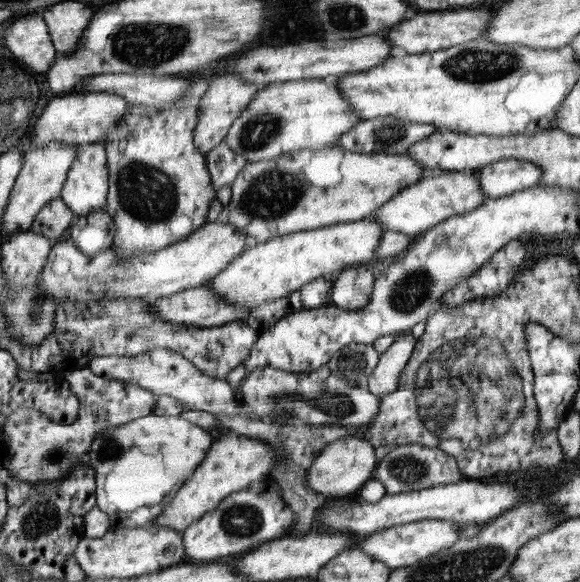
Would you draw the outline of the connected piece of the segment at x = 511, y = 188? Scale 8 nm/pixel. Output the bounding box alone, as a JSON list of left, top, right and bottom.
[478,159,542,199]

